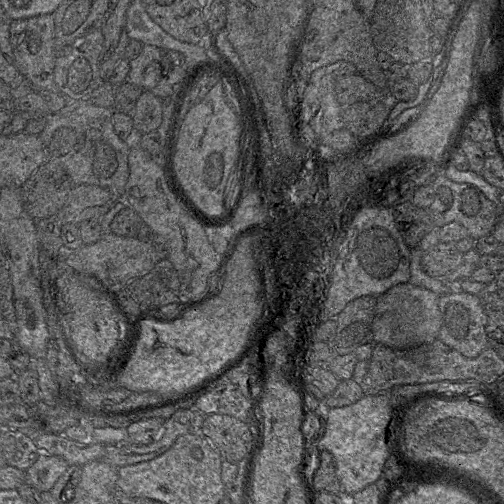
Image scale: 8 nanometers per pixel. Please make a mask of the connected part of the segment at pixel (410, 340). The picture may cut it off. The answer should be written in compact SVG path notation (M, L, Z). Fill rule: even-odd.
M409 282L393 286L376 298L373 342L393 349L406 349L438 339L442 324L438 300L436 293Z

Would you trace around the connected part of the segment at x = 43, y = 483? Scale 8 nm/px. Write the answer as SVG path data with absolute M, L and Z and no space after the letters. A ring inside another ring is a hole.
M40 454L37 461L25 470L25 483L38 491L50 491L68 466L59 456Z

